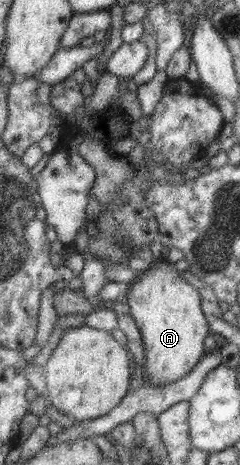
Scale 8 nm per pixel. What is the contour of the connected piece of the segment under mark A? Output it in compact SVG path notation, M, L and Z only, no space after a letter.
M161 260L129 283L126 290L129 314L138 326L144 350L145 385L159 386L186 375L205 354L204 337L209 333L200 294L181 278L172 263Z

